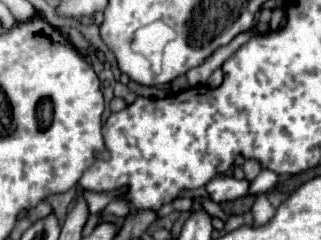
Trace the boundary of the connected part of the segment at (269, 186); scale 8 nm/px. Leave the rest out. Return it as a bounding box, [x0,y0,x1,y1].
[250,170,278,196]

